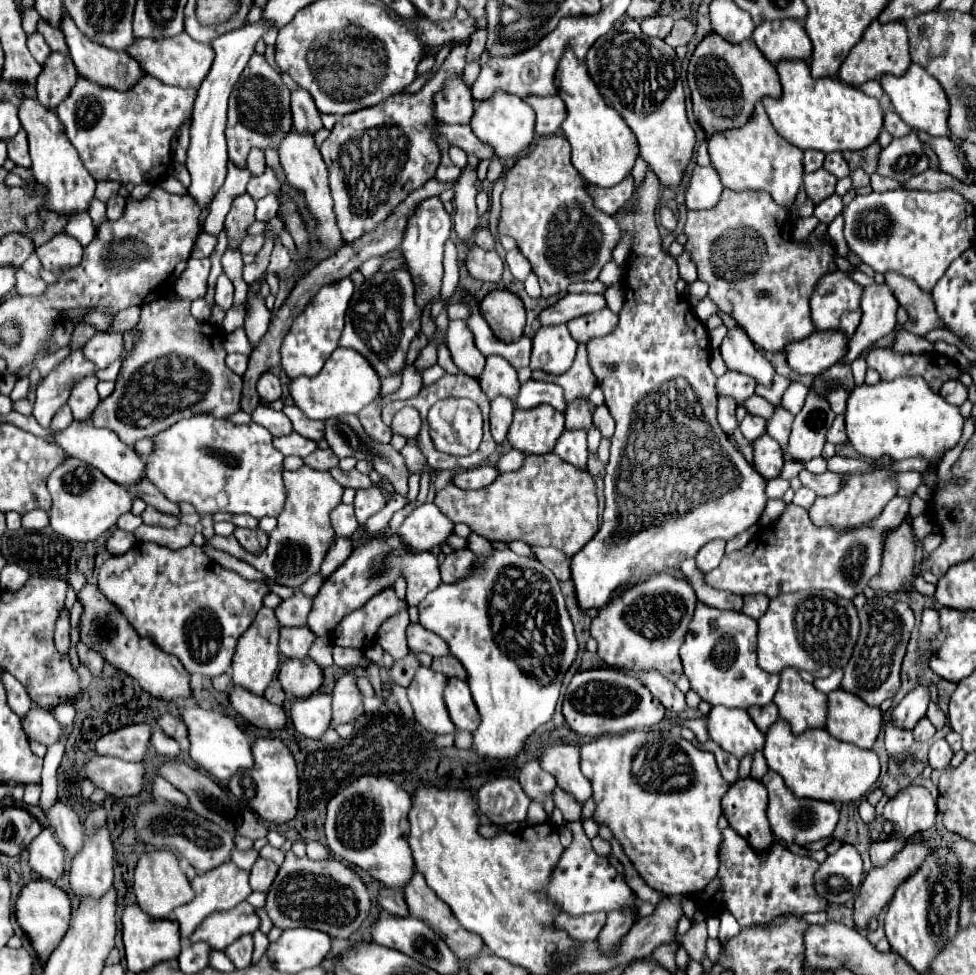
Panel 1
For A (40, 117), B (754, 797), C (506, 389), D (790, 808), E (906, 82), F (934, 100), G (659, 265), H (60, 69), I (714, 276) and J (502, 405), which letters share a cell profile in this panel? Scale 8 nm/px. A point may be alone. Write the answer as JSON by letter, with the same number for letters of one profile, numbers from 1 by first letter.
{"A":1,"B":2,"C":3,"D":4,"E":5,"F":5,"G":6,"H":7,"I":8,"J":9}

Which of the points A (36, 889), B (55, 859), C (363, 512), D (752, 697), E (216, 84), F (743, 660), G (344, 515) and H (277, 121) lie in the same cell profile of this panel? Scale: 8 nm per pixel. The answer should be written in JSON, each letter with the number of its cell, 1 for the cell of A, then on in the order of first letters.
{"A":1,"B":2,"C":3,"D":4,"E":5,"F":4,"G":6,"H":7}

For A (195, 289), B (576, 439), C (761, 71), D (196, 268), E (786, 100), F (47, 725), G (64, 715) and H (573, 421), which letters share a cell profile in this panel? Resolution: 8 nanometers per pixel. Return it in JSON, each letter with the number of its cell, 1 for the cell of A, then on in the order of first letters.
{"A":1,"B":2,"C":3,"D":1,"E":4,"F":5,"G":6,"H":7}

